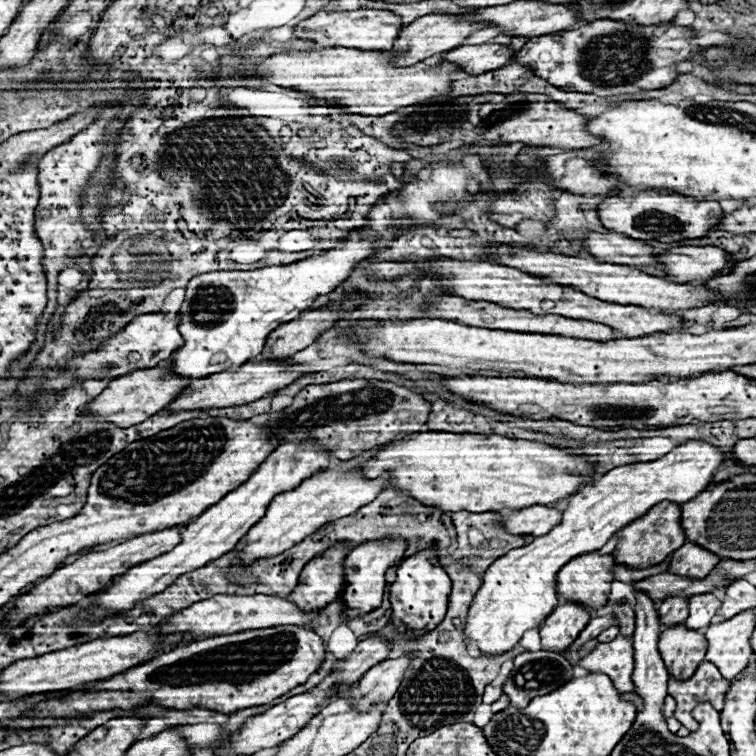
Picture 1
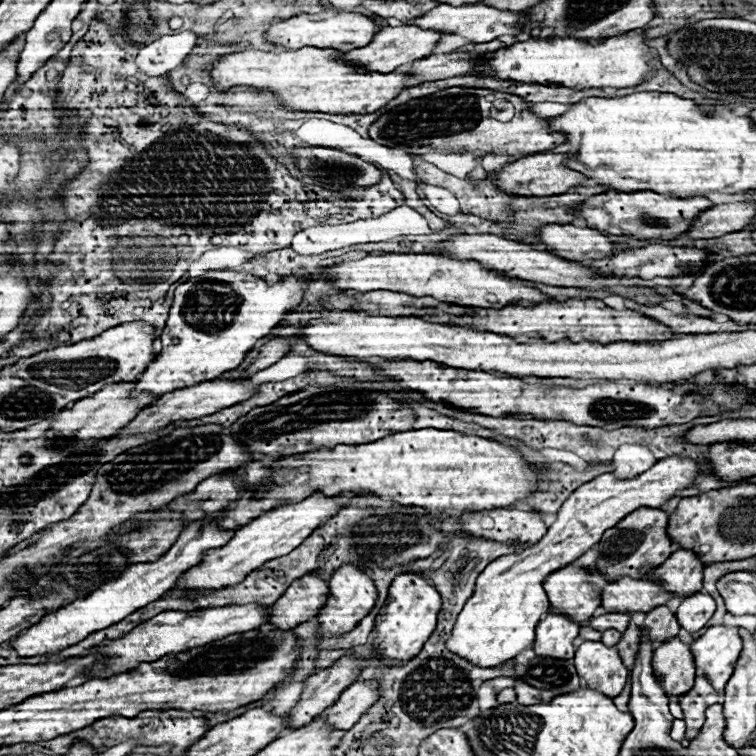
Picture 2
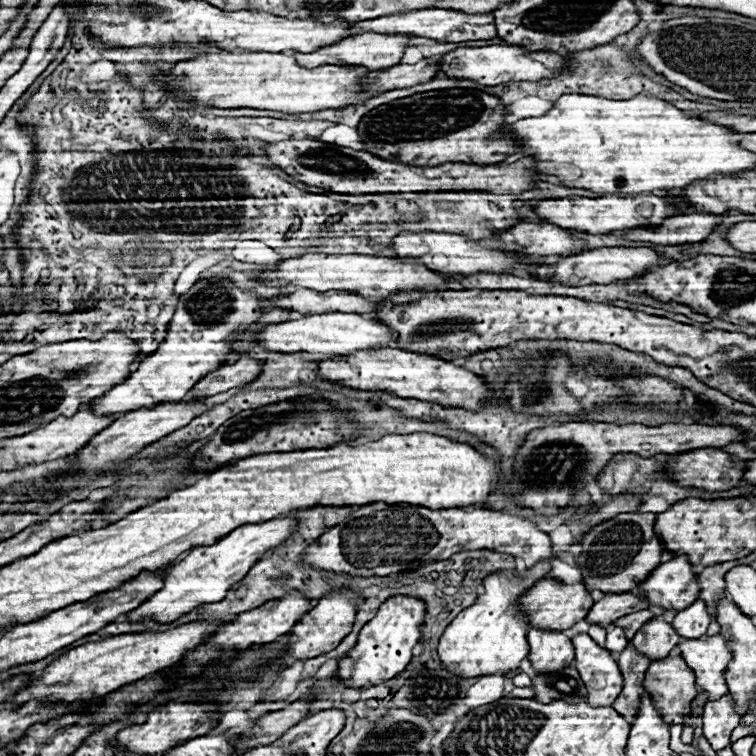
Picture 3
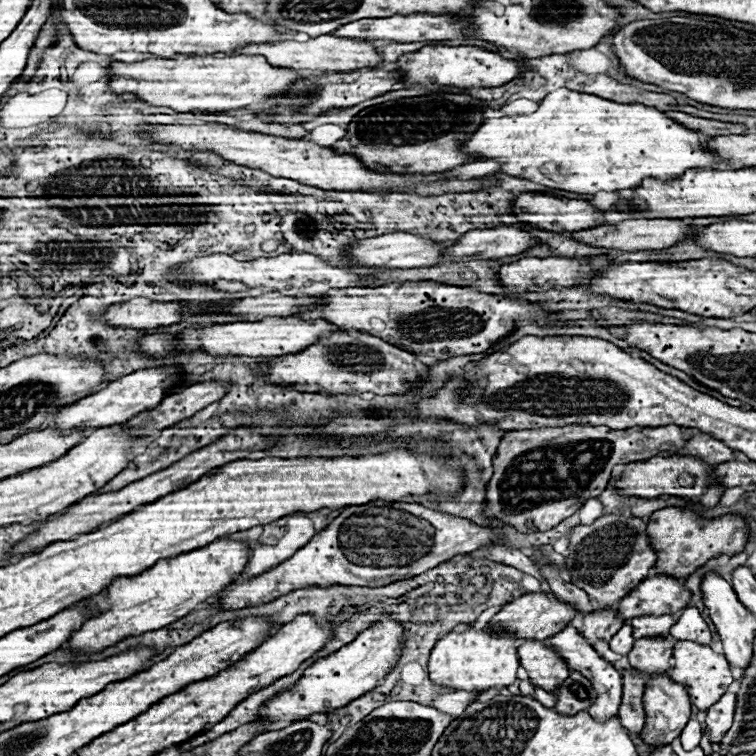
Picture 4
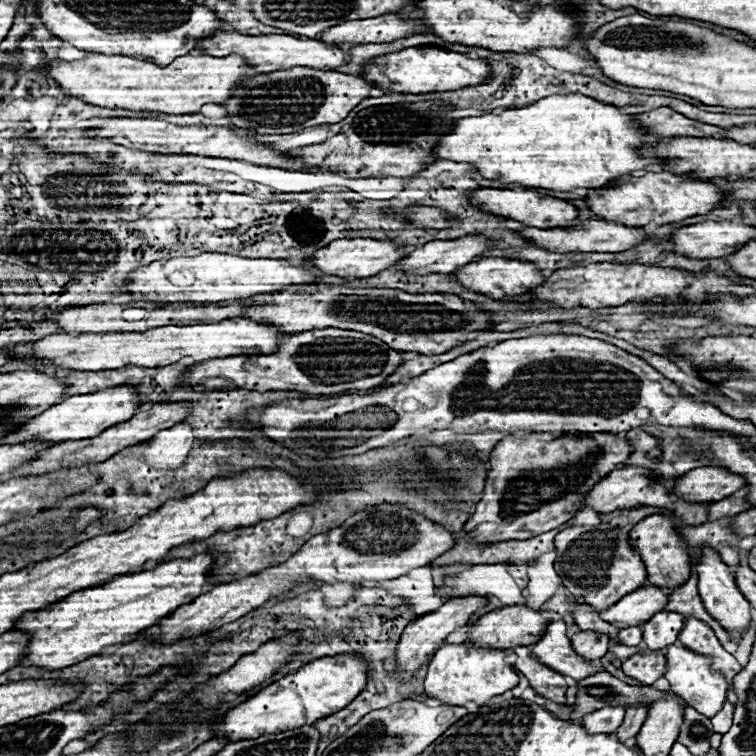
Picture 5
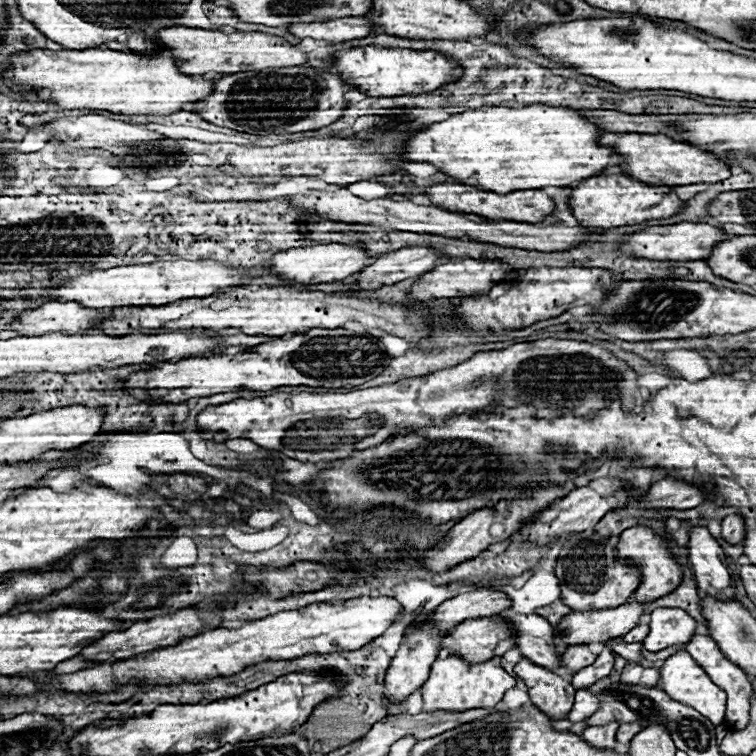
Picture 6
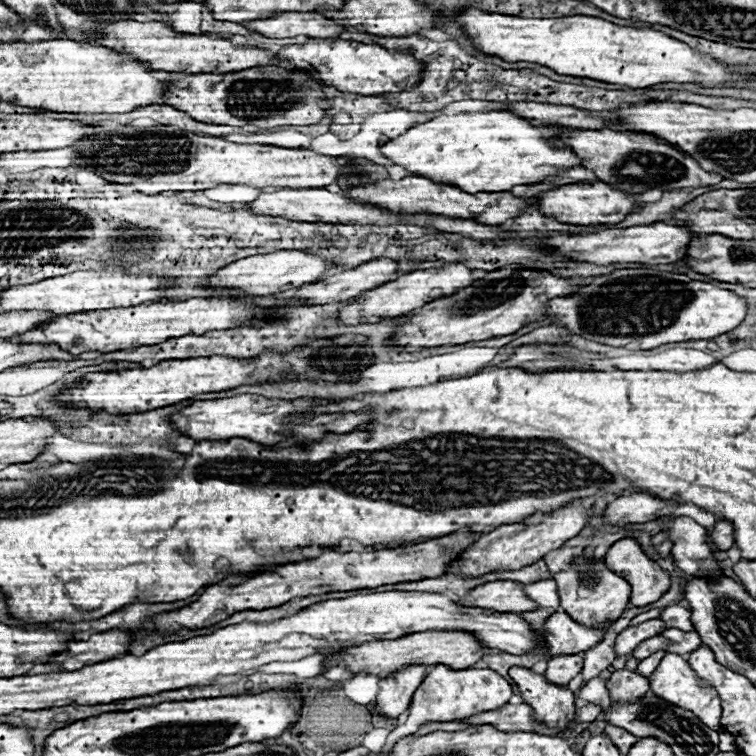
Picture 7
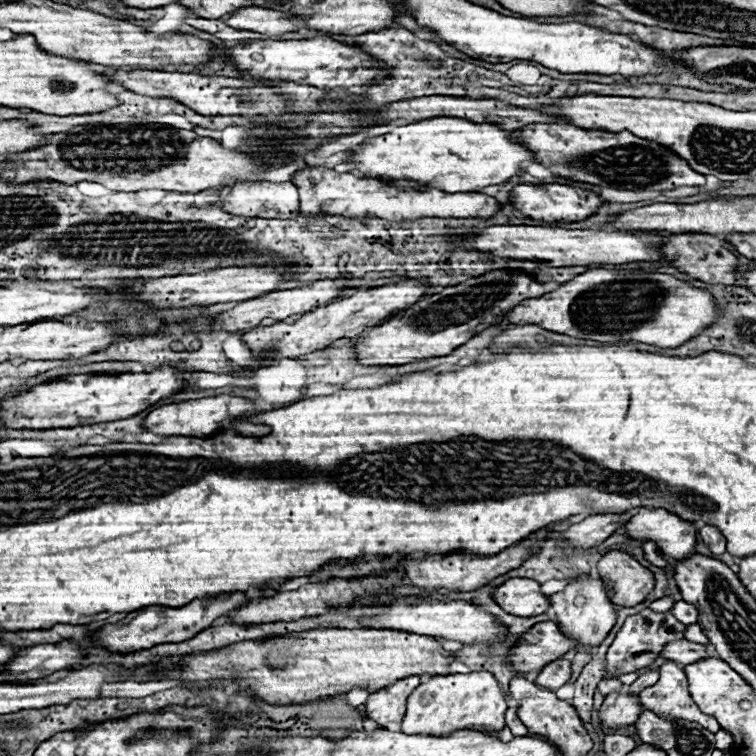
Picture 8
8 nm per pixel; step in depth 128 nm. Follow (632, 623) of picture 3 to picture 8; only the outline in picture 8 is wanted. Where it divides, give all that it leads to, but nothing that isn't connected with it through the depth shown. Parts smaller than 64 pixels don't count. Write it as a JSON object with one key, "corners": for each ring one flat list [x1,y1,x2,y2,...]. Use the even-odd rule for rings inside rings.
{"corners":[[684,600,676,602,670,612,672,612,674,618,678,618,684,626,690,626,690,624,696,624,696,622,698,622,698,610,696,610,692,604,684,602],[648,668,648,670,644,670,644,672,638,676,636,682,632,682,626,690,630,690,630,692,642,692,646,686,652,686,656,680,658,680,658,670]]}

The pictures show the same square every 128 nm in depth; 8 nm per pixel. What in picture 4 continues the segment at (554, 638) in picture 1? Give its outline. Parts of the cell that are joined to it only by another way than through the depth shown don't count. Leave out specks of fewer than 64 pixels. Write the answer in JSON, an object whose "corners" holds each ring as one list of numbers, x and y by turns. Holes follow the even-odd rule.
{"corners":[[526,640,518,648,518,656,522,668,528,670,532,684,544,688,546,692,554,692,570,674,562,656,542,640]]}

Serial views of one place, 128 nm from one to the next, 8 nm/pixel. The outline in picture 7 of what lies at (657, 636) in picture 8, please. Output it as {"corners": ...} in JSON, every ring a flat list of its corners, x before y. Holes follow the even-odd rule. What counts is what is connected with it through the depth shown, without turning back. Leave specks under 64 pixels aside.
{"corners":[[658,618,646,620,642,624,634,626,634,628,626,628,624,632,618,634,614,650,616,650,618,656,628,656,640,642,644,642,644,640,648,640,652,636,658,636,662,630,664,630,664,624]]}

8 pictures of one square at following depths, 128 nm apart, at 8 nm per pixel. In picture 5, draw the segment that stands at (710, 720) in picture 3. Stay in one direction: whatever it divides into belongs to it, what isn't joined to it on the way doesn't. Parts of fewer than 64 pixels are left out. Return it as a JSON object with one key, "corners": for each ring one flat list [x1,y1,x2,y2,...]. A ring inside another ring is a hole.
{"corners":[[726,700,722,710,716,716,712,716,710,720,712,720,714,730,724,730,724,732,730,730,730,726,732,726,732,704]]}

